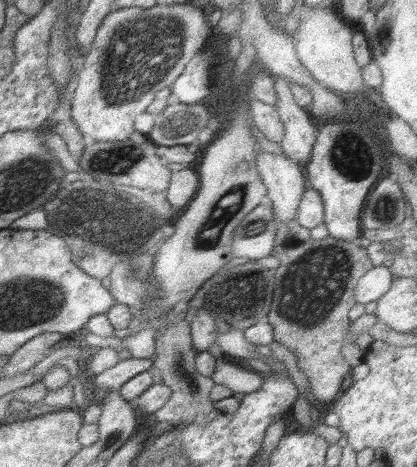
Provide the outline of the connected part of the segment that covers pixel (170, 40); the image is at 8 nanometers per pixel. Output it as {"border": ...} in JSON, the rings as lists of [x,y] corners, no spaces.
{"border":[[[173,4],[173,6],[153,6],[153,8],[121,8],[109,12],[101,26],[97,28],[93,46],[85,56],[85,64],[77,76],[77,88],[73,90],[71,100],[71,120],[87,138],[87,142],[123,142],[129,140],[133,130],[133,120],[137,114],[143,114],[147,106],[153,102],[155,92],[177,80],[187,62],[203,50],[205,42],[213,36],[213,28],[203,18],[201,8],[193,8],[189,4]]]}

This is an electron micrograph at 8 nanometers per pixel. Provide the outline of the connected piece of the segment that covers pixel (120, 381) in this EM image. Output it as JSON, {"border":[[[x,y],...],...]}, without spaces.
{"border":[[[127,358],[117,362],[113,368],[105,370],[103,374],[97,374],[91,378],[91,390],[95,390],[95,394],[101,394],[103,390],[115,388],[119,390],[129,378],[147,372],[153,368],[155,360],[145,360],[145,358]]]}

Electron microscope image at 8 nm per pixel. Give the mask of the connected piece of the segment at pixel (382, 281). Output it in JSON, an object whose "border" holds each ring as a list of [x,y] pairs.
{"border":[[[383,264],[383,266],[373,266],[371,270],[367,270],[355,286],[355,302],[367,306],[369,302],[377,302],[393,284],[395,276],[391,274],[391,270]]]}

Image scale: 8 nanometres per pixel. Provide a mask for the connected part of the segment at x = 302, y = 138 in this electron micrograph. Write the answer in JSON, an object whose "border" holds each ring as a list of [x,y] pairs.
{"border":[[[273,76],[273,78],[275,78],[275,94],[277,94],[275,110],[285,128],[283,140],[279,144],[283,154],[295,164],[299,164],[301,160],[311,156],[311,148],[317,138],[315,136],[317,124],[309,122],[309,114],[305,112],[305,108],[301,108],[295,102],[289,78],[283,76]]]}

